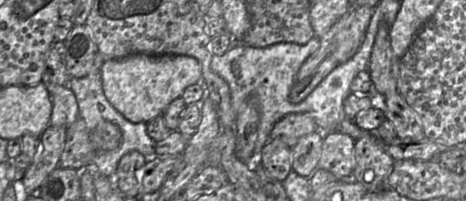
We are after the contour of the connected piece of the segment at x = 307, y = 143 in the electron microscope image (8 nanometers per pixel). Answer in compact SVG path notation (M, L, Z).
M316 131L302 136L291 148L291 170L309 178L318 169L324 134Z

